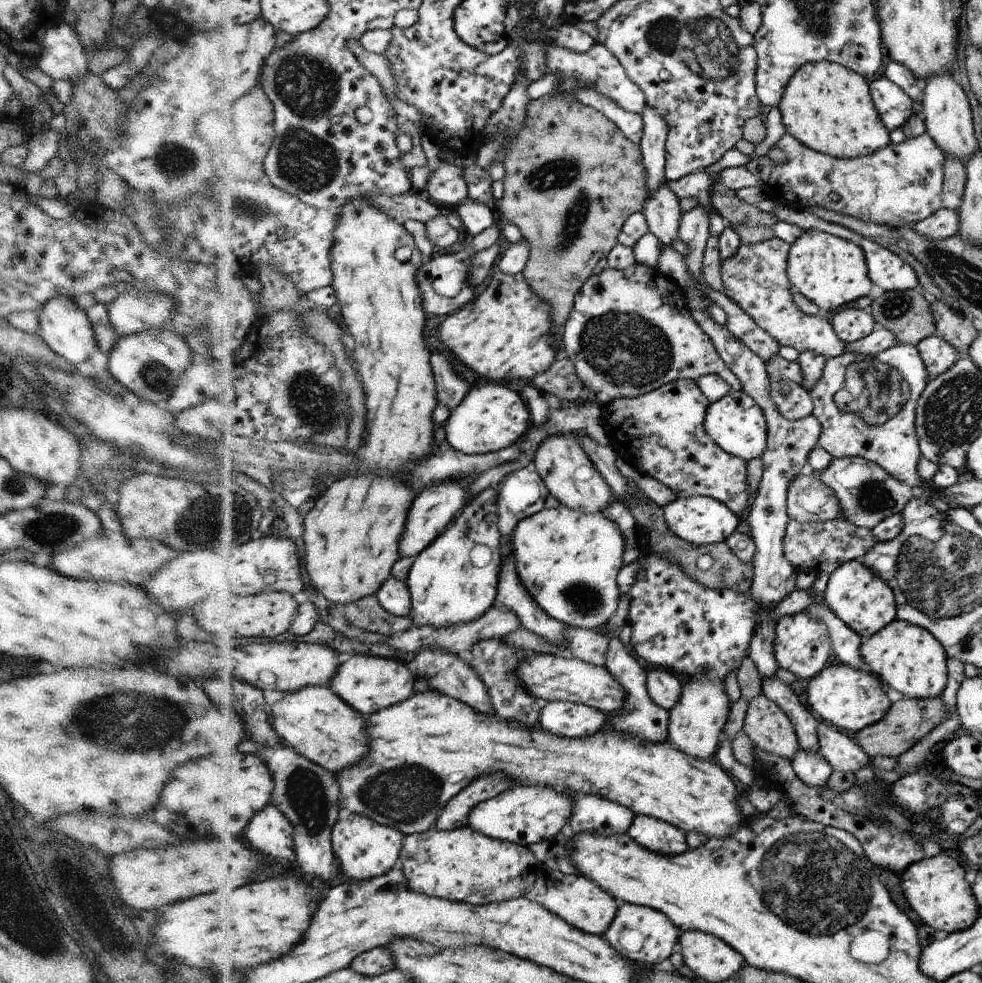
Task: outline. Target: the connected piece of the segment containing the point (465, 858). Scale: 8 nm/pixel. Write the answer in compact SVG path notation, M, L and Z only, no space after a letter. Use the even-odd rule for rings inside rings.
M468 825L453 831L434 827L425 833L409 835L402 851L401 867L409 880L409 886L422 891L422 894L483 905L524 897L534 886L538 861L529 847L490 838Z

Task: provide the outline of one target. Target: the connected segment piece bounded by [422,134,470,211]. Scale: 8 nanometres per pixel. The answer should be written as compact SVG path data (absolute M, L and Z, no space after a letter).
M427 134L422 136L422 148L428 160L427 167L431 175L426 195L444 209L454 211L454 206L468 200L470 187L465 168L459 164L450 164L438 158L438 146Z

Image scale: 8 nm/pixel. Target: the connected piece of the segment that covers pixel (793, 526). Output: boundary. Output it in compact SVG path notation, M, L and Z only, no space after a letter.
M846 518L834 519L825 523L801 523L796 519L790 519L783 538L783 553L788 556L797 572L822 574L824 571L831 575L846 562L854 559L860 560L877 543L871 529L859 527Z

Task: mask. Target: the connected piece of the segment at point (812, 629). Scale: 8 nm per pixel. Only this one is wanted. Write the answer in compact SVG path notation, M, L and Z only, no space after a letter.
M806 611L786 615L775 624L774 656L780 668L785 668L797 678L814 678L830 658L831 636L827 626L813 619Z

